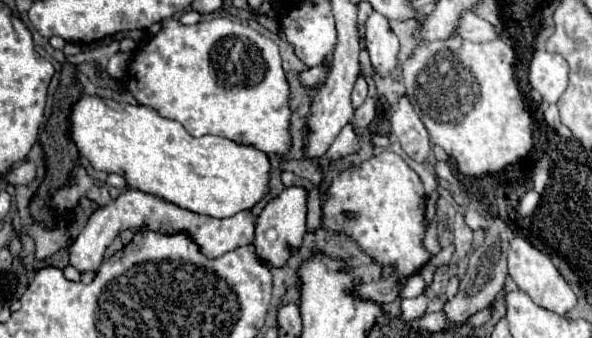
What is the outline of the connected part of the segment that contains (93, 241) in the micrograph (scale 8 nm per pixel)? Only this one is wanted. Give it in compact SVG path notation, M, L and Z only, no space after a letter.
M126 190L118 198L108 202L106 206L100 206L92 212L84 230L78 234L78 238L74 240L74 244L70 248L70 264L80 272L86 272L86 270L96 272L102 264L102 256L104 256L106 248L124 230L132 230L132 232L152 230L152 232L160 232L160 234L184 232L188 238L192 238L192 242L200 248L200 252L206 258L218 258L234 248L252 244L252 240L254 240L252 210L238 212L230 218L212 218L212 216L184 210L168 200L162 200L158 196L152 196L152 194L146 194L140 190Z

